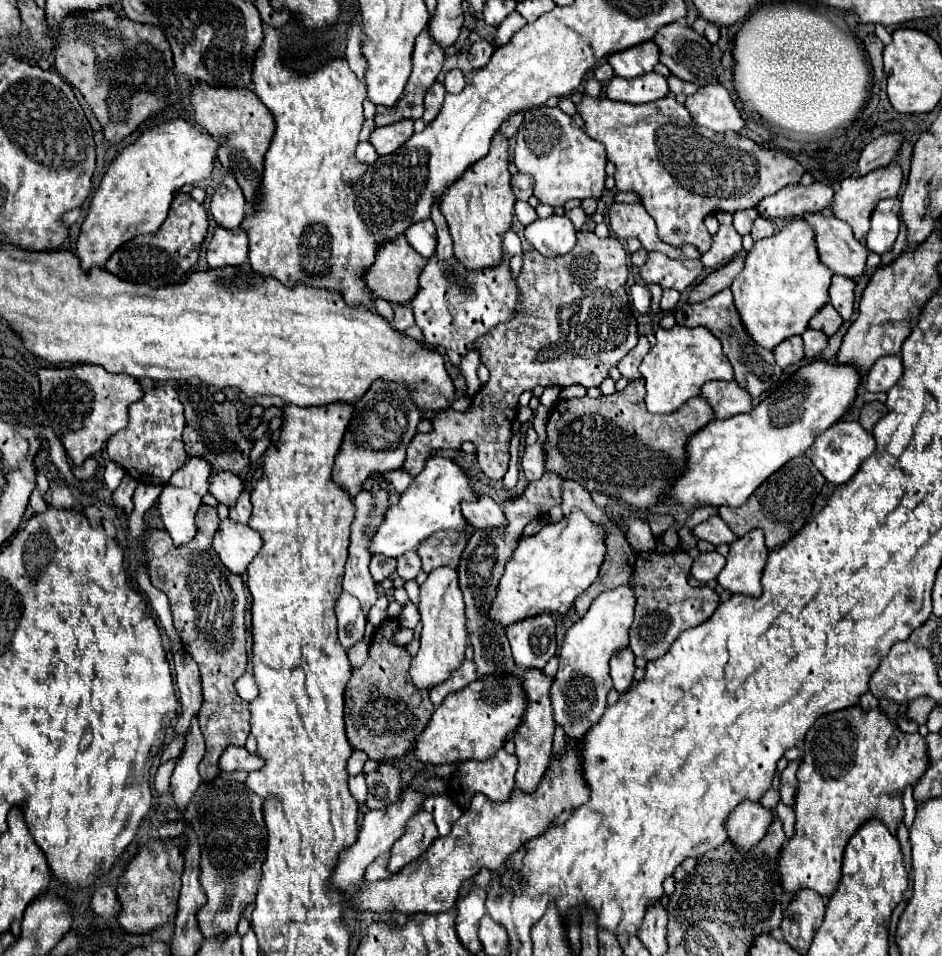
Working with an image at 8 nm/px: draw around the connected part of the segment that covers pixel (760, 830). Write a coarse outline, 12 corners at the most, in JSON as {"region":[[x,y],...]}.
{"region":[[742,801],[726,821],[728,841],[750,851],[768,831],[772,813]]}

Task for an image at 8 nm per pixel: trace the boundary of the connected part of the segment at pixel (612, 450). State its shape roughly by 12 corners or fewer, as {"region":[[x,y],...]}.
{"region":[[644,381],[560,399],[546,469],[638,507],[662,503],[686,443],[700,395],[668,415]]}

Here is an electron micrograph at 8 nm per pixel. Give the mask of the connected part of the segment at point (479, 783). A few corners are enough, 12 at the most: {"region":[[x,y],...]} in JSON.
{"region":[[498,749],[486,761],[464,761],[462,793],[506,801],[514,791],[516,755]]}

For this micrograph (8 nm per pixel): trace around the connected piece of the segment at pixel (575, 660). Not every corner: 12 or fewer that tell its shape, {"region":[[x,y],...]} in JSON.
{"region":[[634,579],[568,631],[552,685],[570,739],[600,721],[610,657],[628,647]]}

